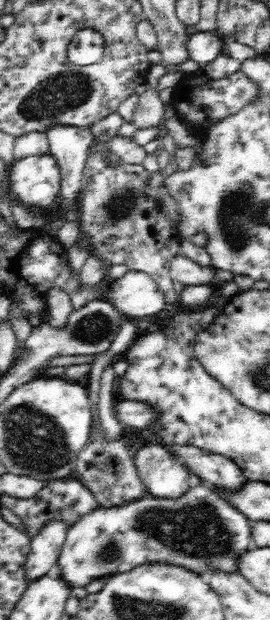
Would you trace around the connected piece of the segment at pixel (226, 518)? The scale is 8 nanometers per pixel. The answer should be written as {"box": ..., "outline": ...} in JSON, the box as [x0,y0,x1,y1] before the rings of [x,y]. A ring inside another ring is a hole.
{"box":[54,482,253,587],"outline":[[[194,482],[190,487],[191,490],[187,490],[184,496],[177,499],[163,499],[147,495],[141,499],[129,502],[124,505],[118,505],[113,507],[101,507],[91,509],[89,512],[85,512],[75,524],[72,524],[67,531],[66,541],[64,542],[61,554],[59,555],[58,562],[54,569],[54,572],[59,572],[60,575],[73,587],[83,587],[85,584],[89,584],[91,580],[97,580],[99,578],[105,578],[108,575],[119,574],[119,572],[127,572],[132,568],[138,567],[143,564],[153,563],[165,563],[168,565],[175,565],[183,567],[189,572],[195,573],[203,578],[209,579],[215,571],[221,571],[226,573],[239,573],[238,564],[239,558],[244,552],[253,548],[252,542],[252,523],[239,509],[236,509],[233,505],[223,498],[223,496],[217,492],[213,492],[213,488],[207,484],[201,484]]]}

